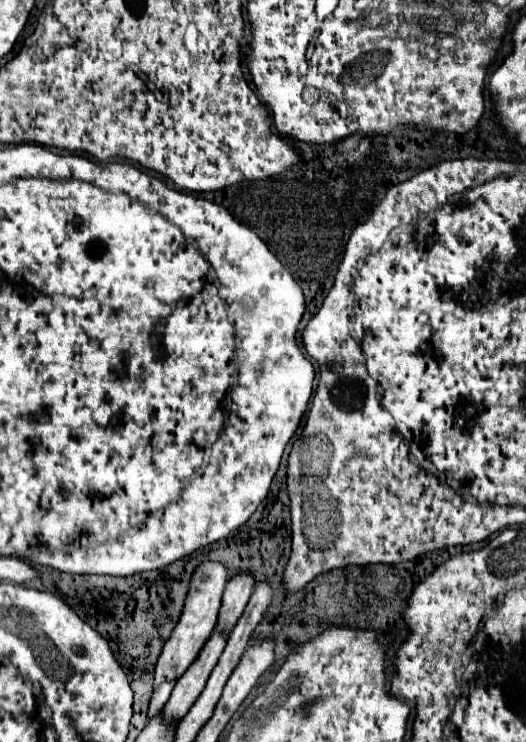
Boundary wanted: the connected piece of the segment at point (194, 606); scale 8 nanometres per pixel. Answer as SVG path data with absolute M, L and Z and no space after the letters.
M203 563L193 573L191 589L189 589L189 595L187 595L187 601L185 601L183 615L181 615L173 635L167 639L167 643L165 643L161 655L159 655L159 661L155 665L153 697L151 697L149 713L147 713L149 719L159 715L159 711L165 707L175 683L187 671L187 667L191 667L191 663L199 657L199 651L203 649L203 643L207 643L207 635L211 635L213 627L217 625L217 613L219 613L221 595L223 595L225 585L227 585L227 569L221 563Z

